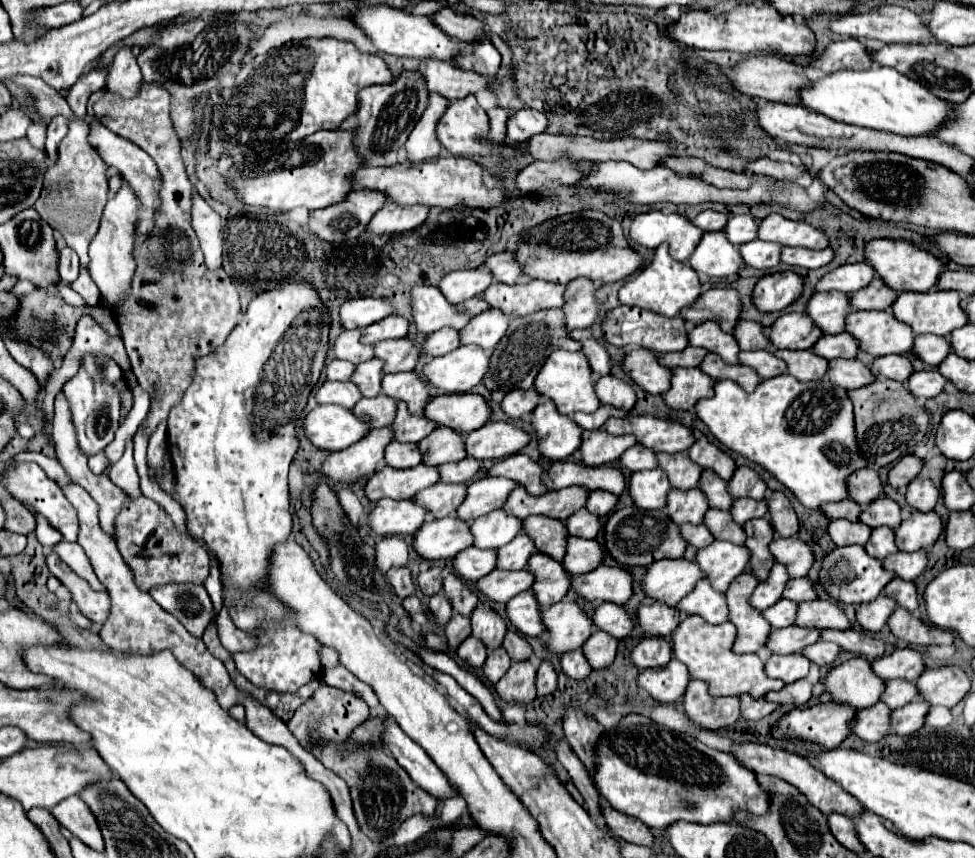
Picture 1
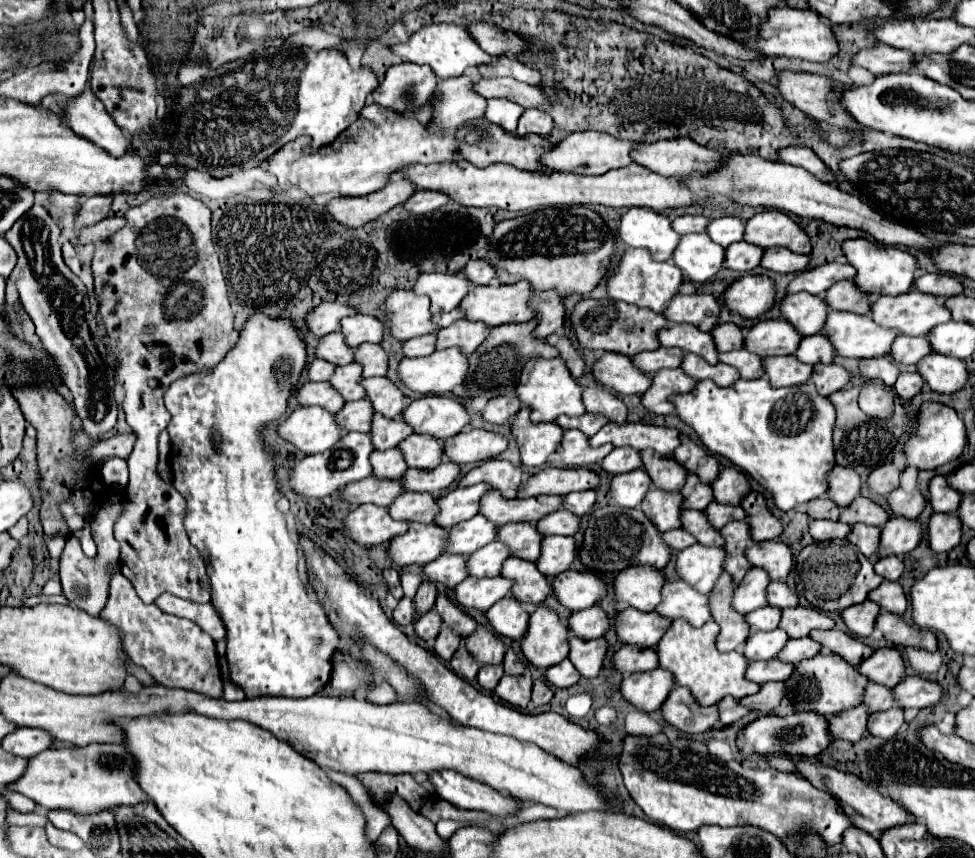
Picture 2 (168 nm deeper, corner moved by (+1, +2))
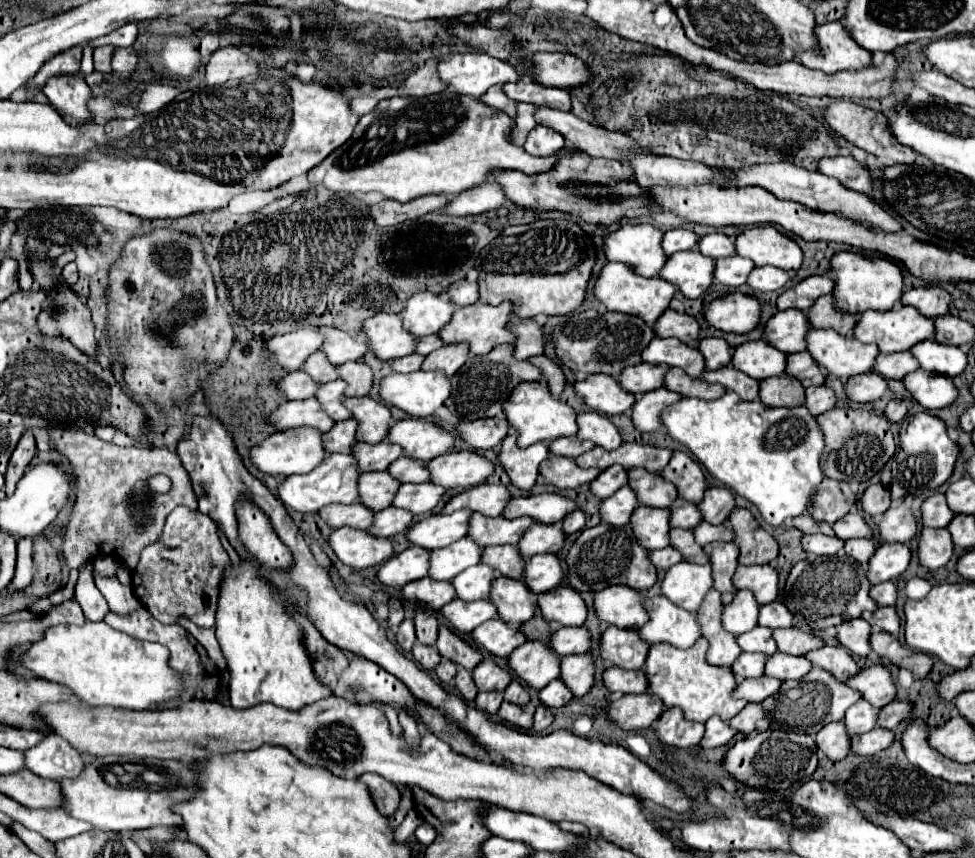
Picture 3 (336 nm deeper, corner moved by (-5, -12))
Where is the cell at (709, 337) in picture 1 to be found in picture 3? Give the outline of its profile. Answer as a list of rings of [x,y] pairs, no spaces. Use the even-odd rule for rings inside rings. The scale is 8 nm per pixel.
[[[654,338],[650,342],[650,346],[646,346],[646,350],[642,350],[642,362],[678,366],[690,378],[698,378],[704,370],[702,354],[692,346],[678,342],[676,338]]]

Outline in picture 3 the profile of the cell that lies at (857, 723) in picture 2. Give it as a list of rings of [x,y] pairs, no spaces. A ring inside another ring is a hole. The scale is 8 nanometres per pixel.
[[[836,722],[836,724],[824,726],[816,734],[816,746],[830,760],[842,760],[850,752],[850,736],[846,734],[846,728],[842,726],[842,722]]]

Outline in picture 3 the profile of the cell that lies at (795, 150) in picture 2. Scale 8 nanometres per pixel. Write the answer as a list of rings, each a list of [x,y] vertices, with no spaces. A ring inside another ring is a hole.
[[[838,156],[838,158],[822,158],[820,168],[822,174],[838,178],[844,186],[858,192],[870,192],[874,184],[874,176],[864,162],[854,160],[852,156]]]

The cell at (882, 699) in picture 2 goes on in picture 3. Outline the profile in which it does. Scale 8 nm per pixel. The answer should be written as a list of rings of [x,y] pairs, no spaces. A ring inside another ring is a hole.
[[[858,700],[856,704],[852,704],[844,716],[844,726],[846,726],[848,736],[864,734],[876,728],[876,714],[878,710],[874,710],[866,700]]]

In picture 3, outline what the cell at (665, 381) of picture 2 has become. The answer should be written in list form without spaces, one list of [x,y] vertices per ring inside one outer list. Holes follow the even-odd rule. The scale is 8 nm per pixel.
[[[658,388],[652,392],[646,392],[640,396],[640,400],[636,398],[634,406],[632,406],[632,424],[638,432],[654,432],[660,428],[660,412],[678,402],[682,396],[676,392],[670,392],[666,388]]]

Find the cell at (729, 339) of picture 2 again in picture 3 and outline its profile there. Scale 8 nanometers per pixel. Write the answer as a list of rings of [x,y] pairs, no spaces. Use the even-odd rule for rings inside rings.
[[[704,338],[704,340],[700,340],[698,350],[704,356],[706,370],[718,370],[718,368],[724,368],[726,364],[730,364],[732,352],[724,338]]]

